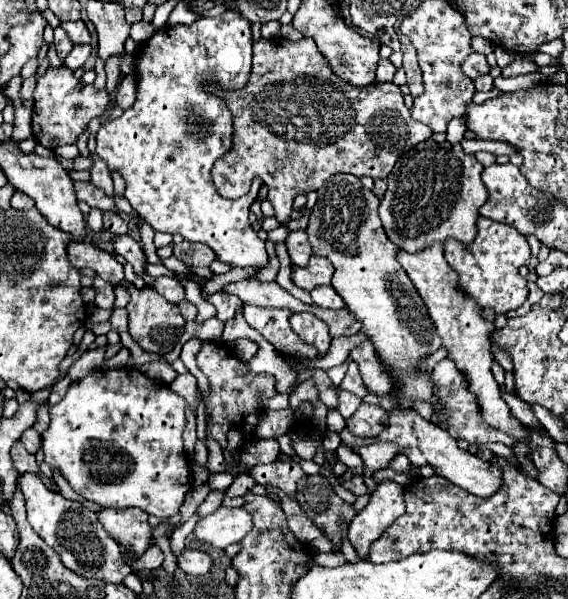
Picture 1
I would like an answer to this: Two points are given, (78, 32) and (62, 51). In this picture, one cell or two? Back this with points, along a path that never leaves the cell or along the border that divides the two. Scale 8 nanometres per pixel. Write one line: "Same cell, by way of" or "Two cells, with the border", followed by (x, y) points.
Two cells, with the border (60, 26), (63, 27), (63, 29), (65, 29), (67, 35), (71, 38), (71, 41), (74, 43), (74, 45)

